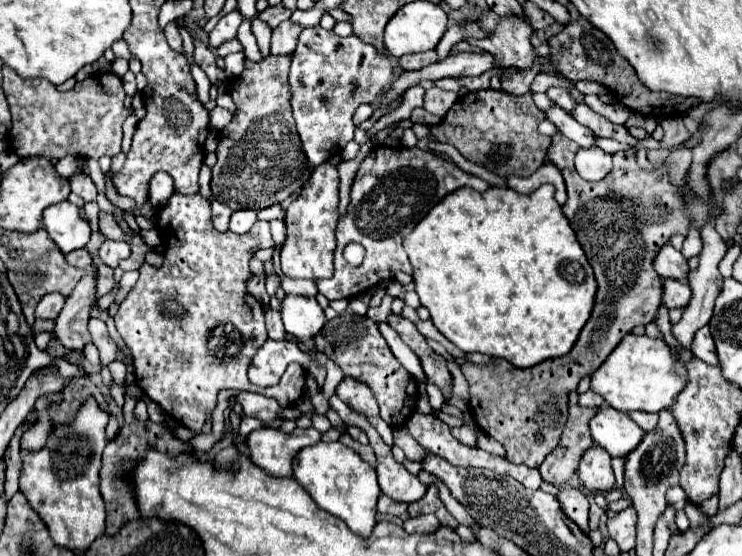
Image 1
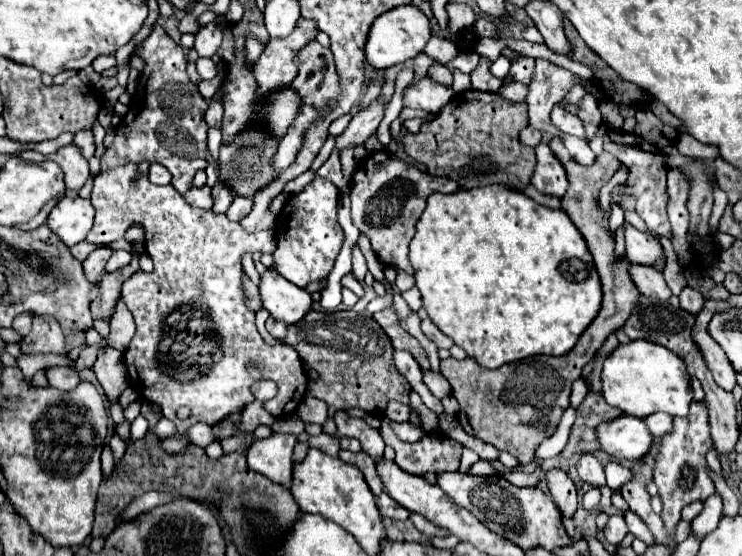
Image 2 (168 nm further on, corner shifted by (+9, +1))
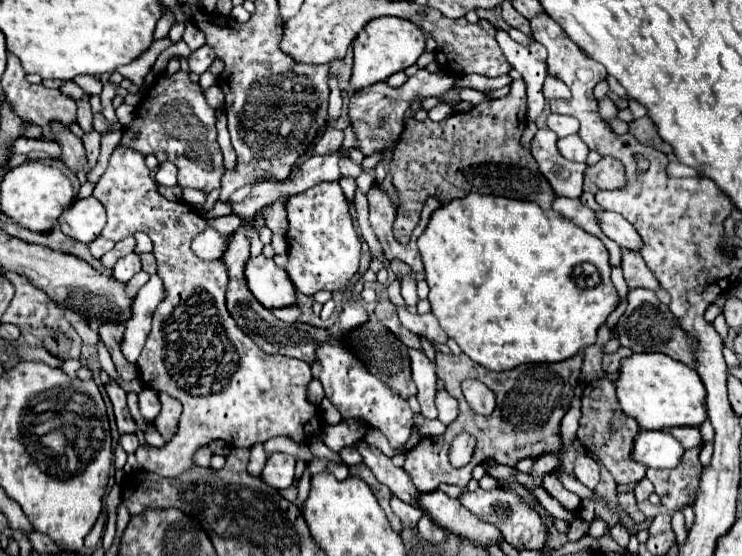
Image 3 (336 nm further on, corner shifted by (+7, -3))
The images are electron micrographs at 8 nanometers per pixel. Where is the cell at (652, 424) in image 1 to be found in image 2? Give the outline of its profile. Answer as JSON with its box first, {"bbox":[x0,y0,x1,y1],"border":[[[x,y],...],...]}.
{"bbox":[644,413,672,437],"border":[[[656,413],[656,415],[650,415],[644,419],[646,427],[650,429],[650,433],[654,437],[662,437],[664,433],[670,433],[670,427],[672,427],[672,417],[670,415],[664,415],[664,413]]]}

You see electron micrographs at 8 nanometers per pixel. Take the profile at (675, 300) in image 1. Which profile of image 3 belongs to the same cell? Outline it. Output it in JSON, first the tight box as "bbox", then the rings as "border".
{"bbox":[622,249,660,291],"border":[[[622,249],[622,271],[624,271],[624,279],[630,289],[644,287],[644,289],[656,291],[660,287],[658,281],[654,281],[654,275],[650,273],[650,269],[646,269],[642,255],[636,251]]]}

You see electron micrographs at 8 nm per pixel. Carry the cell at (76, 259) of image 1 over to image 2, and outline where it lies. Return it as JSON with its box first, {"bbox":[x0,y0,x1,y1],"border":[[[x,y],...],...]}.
{"bbox":[70,241,100,261],"border":[[[82,241],[82,243],[74,245],[74,247],[70,249],[70,253],[72,253],[78,261],[84,261],[96,247],[100,247],[100,245],[92,245],[92,243],[88,243],[88,241]]]}

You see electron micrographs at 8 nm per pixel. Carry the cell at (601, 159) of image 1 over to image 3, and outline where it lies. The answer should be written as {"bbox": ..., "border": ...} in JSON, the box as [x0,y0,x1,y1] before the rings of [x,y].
{"bbox":[558,135,588,163],"border":[[[570,135],[570,137],[564,137],[564,139],[558,139],[558,151],[568,161],[584,163],[586,157],[588,157],[588,145],[578,135]]]}

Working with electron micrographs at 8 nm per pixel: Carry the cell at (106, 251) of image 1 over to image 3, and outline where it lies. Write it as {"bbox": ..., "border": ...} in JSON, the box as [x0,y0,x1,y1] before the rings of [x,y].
{"bbox":[112,253,142,281],"border":[[[136,253],[132,255],[126,255],[122,259],[118,259],[118,263],[114,265],[112,269],[112,275],[118,279],[118,281],[130,281],[138,271],[142,269],[142,263],[140,263],[140,257]]]}

